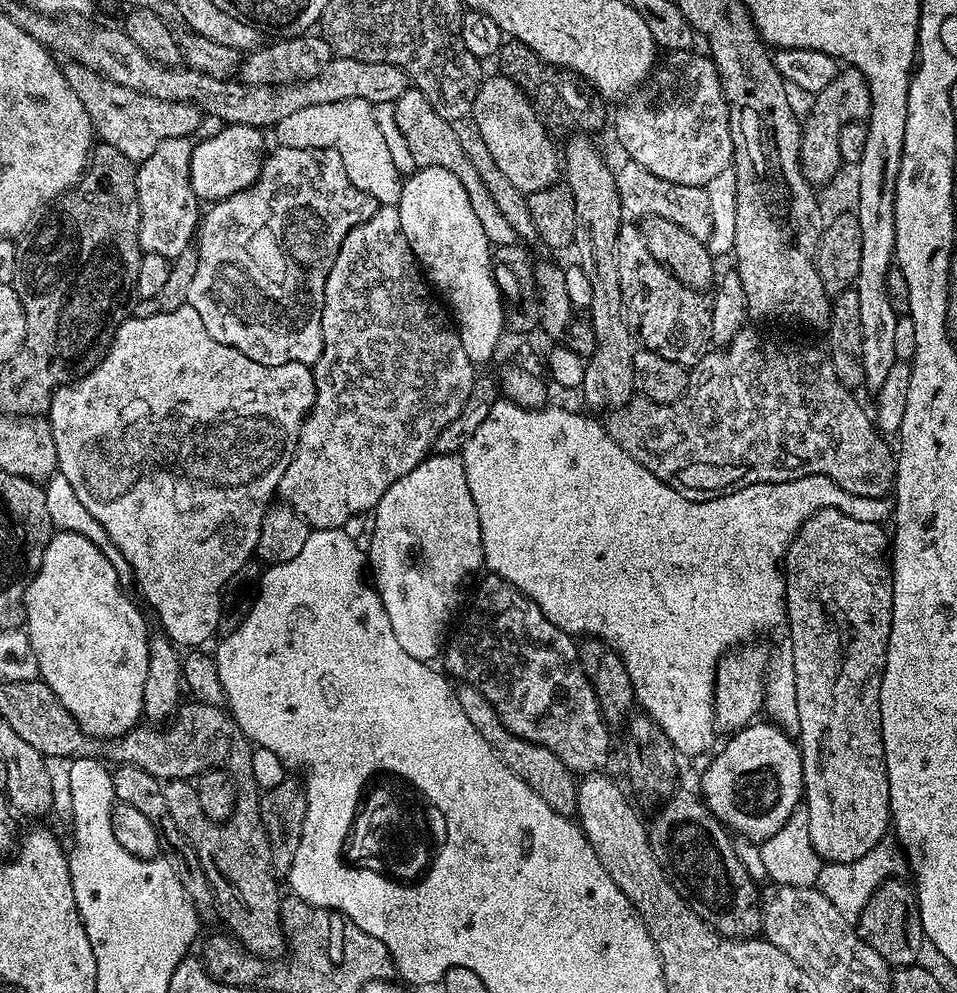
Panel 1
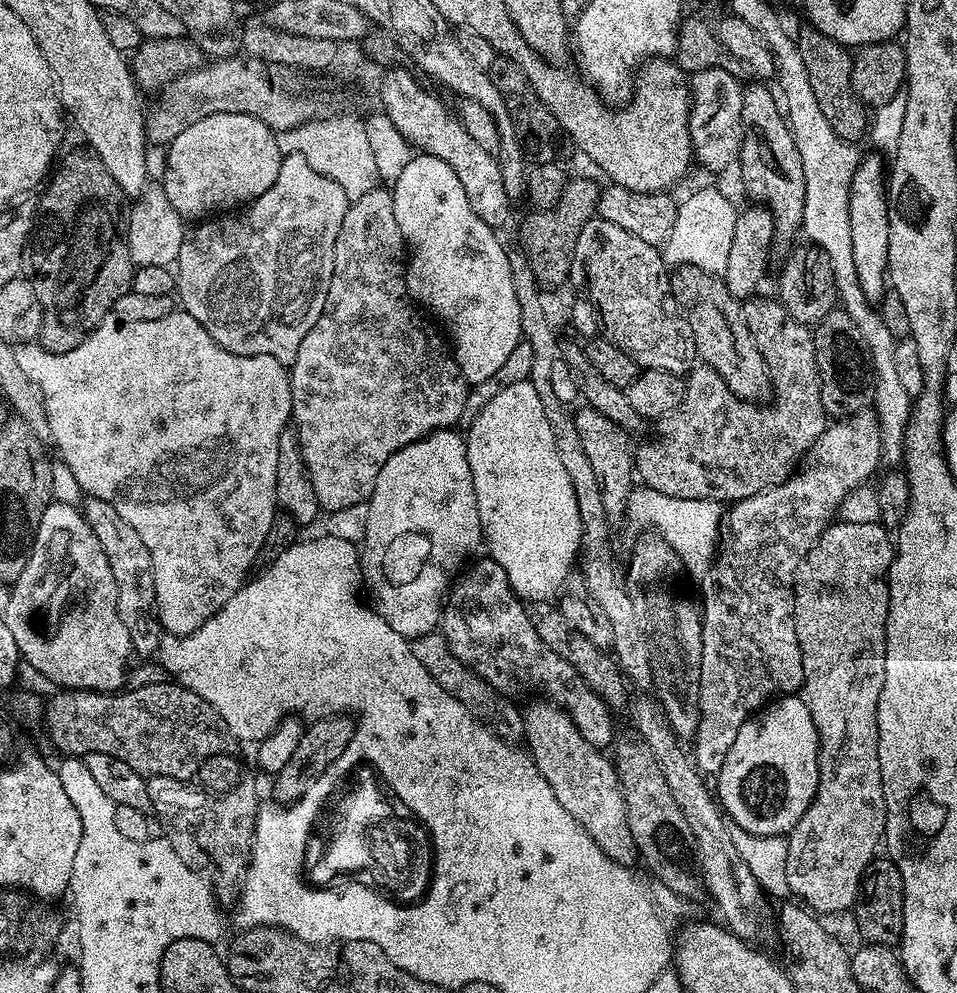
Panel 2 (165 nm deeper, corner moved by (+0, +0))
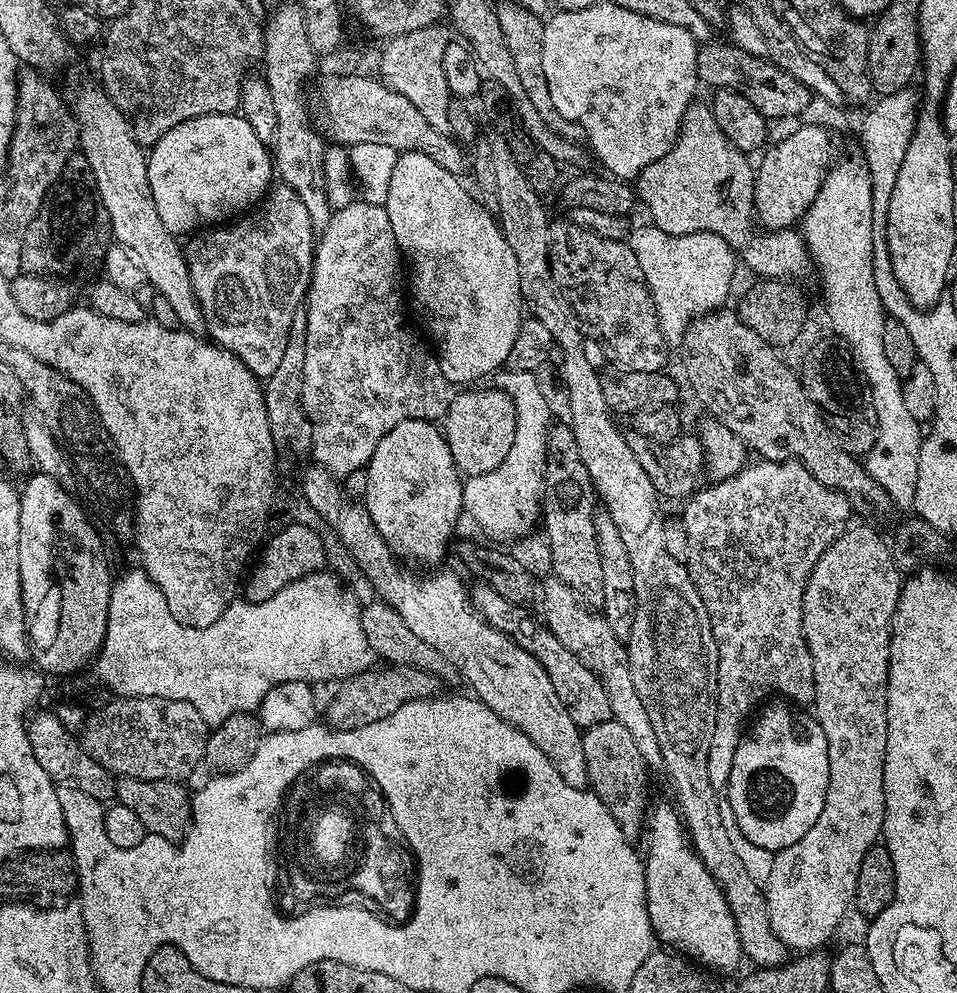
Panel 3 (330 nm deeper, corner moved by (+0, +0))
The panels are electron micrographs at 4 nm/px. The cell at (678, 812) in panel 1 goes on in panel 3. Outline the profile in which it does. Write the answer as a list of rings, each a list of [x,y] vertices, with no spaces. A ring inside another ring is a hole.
[[[615,718],[595,724],[582,732],[582,754],[586,754],[586,766],[588,767],[588,788],[596,795],[597,801],[604,805],[604,811],[612,815],[613,824],[622,826],[622,834],[633,842],[646,828],[646,807],[644,808],[644,772],[646,765],[638,745],[634,743],[634,737],[626,731],[626,726]]]

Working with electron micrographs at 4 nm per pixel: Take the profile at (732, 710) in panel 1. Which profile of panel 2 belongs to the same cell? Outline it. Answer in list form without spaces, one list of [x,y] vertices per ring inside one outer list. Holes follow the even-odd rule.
[[[865,410],[853,416],[846,416],[829,423],[823,434],[818,438],[818,442],[808,452],[806,463],[803,467],[793,472],[788,479],[780,484],[774,484],[772,487],[767,488],[765,492],[759,492],[745,500],[735,501],[735,503],[729,507],[732,508],[729,512],[727,509],[726,535],[722,540],[722,551],[715,557],[714,566],[709,567],[702,580],[702,583],[704,583],[704,604],[702,603],[702,619],[704,625],[702,626],[700,693],[698,694],[698,702],[696,703],[700,708],[700,717],[698,718],[695,737],[691,741],[691,744],[693,744],[692,748],[690,747],[690,755],[695,763],[696,769],[705,777],[712,778],[720,773],[722,770],[722,762],[726,762],[726,756],[730,754],[730,746],[734,746],[734,738],[738,738],[738,730],[748,721],[749,716],[765,707],[773,698],[796,694],[803,689],[804,671],[802,670],[802,650],[798,646],[798,634],[794,626],[794,606],[796,605],[796,599],[792,597],[792,578],[796,575],[798,566],[806,558],[808,551],[816,545],[816,540],[823,534],[824,529],[827,528],[829,524],[833,523],[834,517],[839,513],[841,502],[846,499],[855,488],[859,488],[865,482],[868,482],[868,479],[870,479],[872,475],[874,475],[873,477],[877,475],[876,467],[879,466],[880,460],[882,464],[882,453],[886,448],[882,436],[880,440],[880,431],[882,431],[882,425],[879,418],[876,417],[875,411],[872,410]]]

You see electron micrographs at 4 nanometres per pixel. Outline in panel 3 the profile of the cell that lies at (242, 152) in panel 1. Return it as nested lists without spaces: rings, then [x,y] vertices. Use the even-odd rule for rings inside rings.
[[[210,114],[182,122],[151,145],[147,158],[148,185],[150,194],[154,194],[154,206],[158,206],[158,218],[162,218],[166,230],[180,238],[199,233],[209,226],[223,225],[247,213],[269,191],[272,178],[274,180],[269,147],[254,134],[254,126],[239,114]]]

